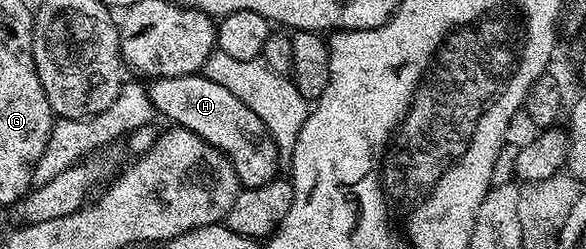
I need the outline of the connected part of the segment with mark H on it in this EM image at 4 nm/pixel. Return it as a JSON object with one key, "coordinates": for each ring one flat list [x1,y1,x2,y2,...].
{"coordinates":[[203,73,154,79,147,90,158,116,166,115,170,124,194,131,229,158,242,188,267,185,278,178,277,146,267,125,263,125,263,121,235,97,235,93,223,89,223,85,211,81]]}

